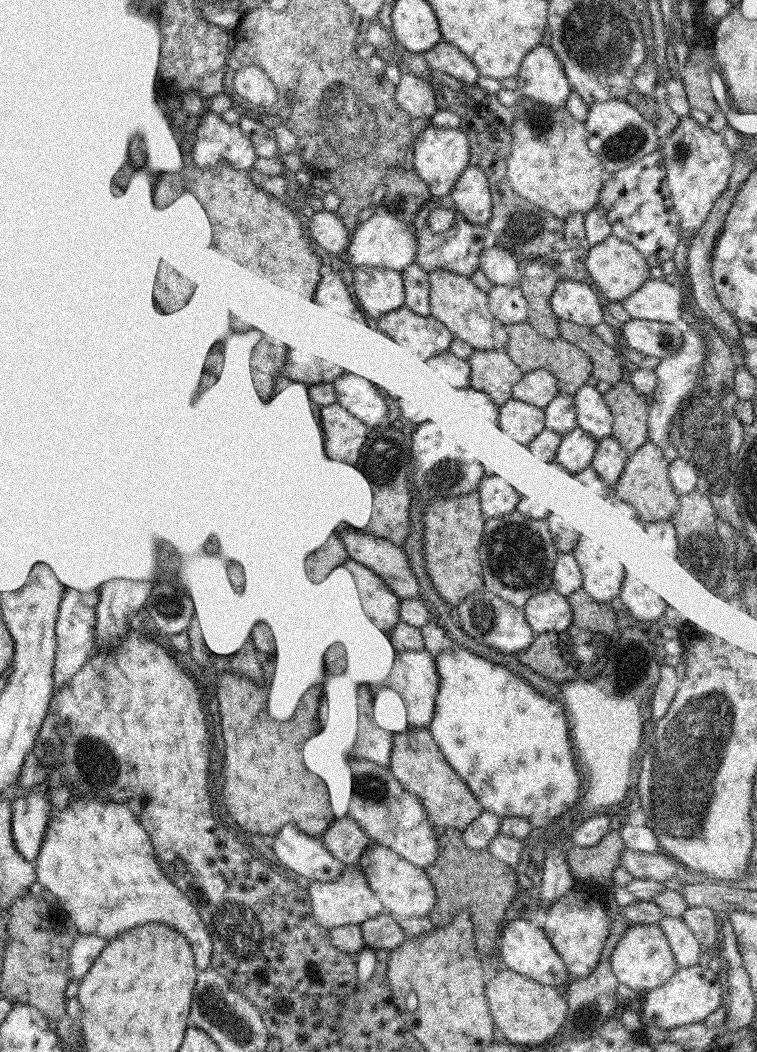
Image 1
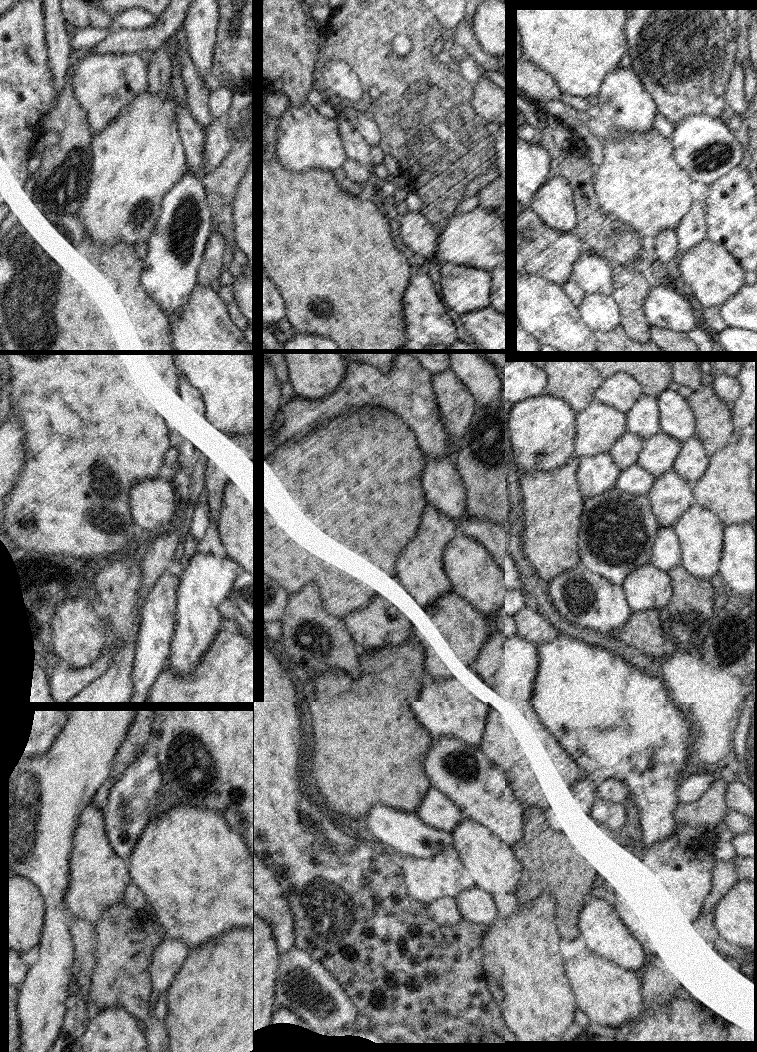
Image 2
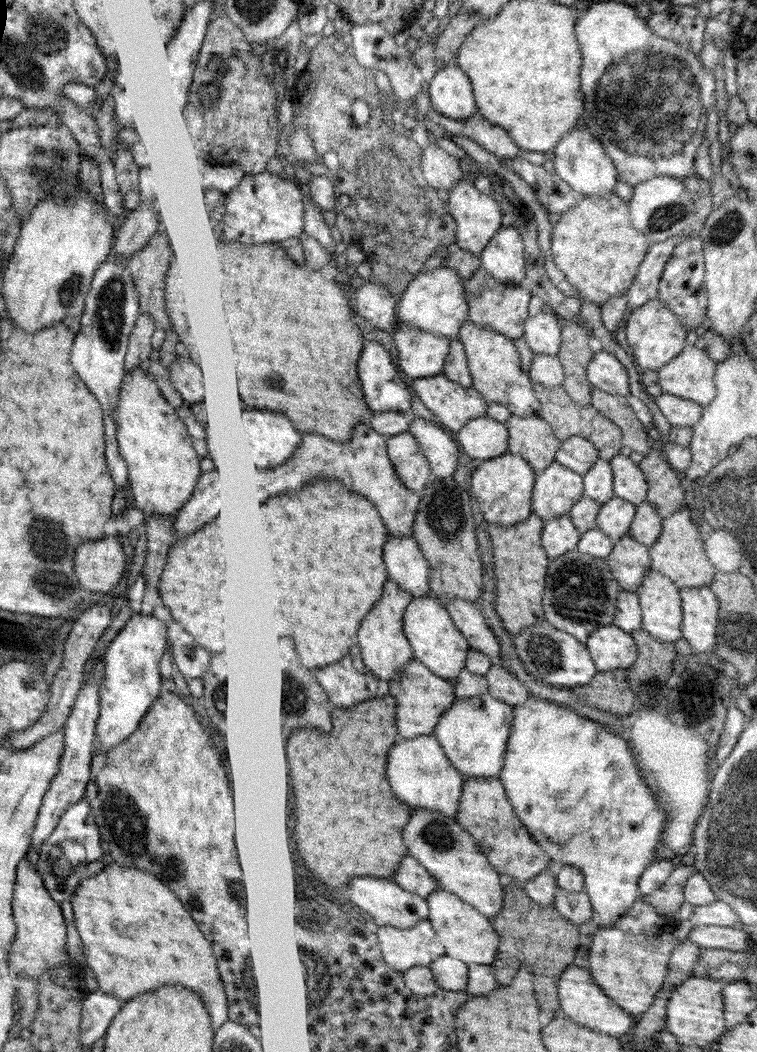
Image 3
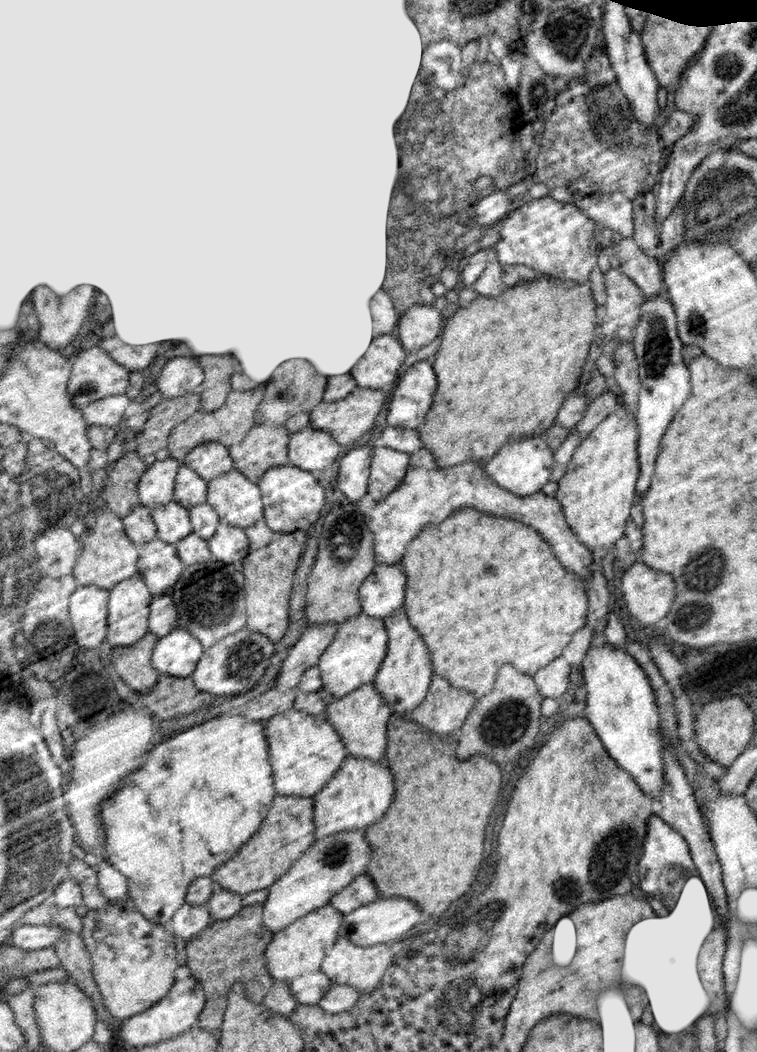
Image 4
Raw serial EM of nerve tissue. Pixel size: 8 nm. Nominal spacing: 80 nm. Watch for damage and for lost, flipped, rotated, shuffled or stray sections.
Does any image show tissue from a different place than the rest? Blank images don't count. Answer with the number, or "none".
none

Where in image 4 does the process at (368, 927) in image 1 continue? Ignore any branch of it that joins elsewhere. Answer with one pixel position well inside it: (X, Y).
(307, 988)

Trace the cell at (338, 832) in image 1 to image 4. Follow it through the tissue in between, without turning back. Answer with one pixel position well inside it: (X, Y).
(361, 892)

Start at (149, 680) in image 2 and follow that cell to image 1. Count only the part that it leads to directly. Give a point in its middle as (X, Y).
(76, 625)

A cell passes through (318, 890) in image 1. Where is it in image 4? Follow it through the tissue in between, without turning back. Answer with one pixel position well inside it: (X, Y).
(362, 968)

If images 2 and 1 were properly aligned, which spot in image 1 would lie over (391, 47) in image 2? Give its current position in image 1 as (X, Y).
(307, 49)

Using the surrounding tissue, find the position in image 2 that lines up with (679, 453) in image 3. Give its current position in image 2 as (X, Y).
(733, 385)

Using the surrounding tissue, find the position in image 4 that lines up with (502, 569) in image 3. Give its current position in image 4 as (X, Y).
(290, 581)

